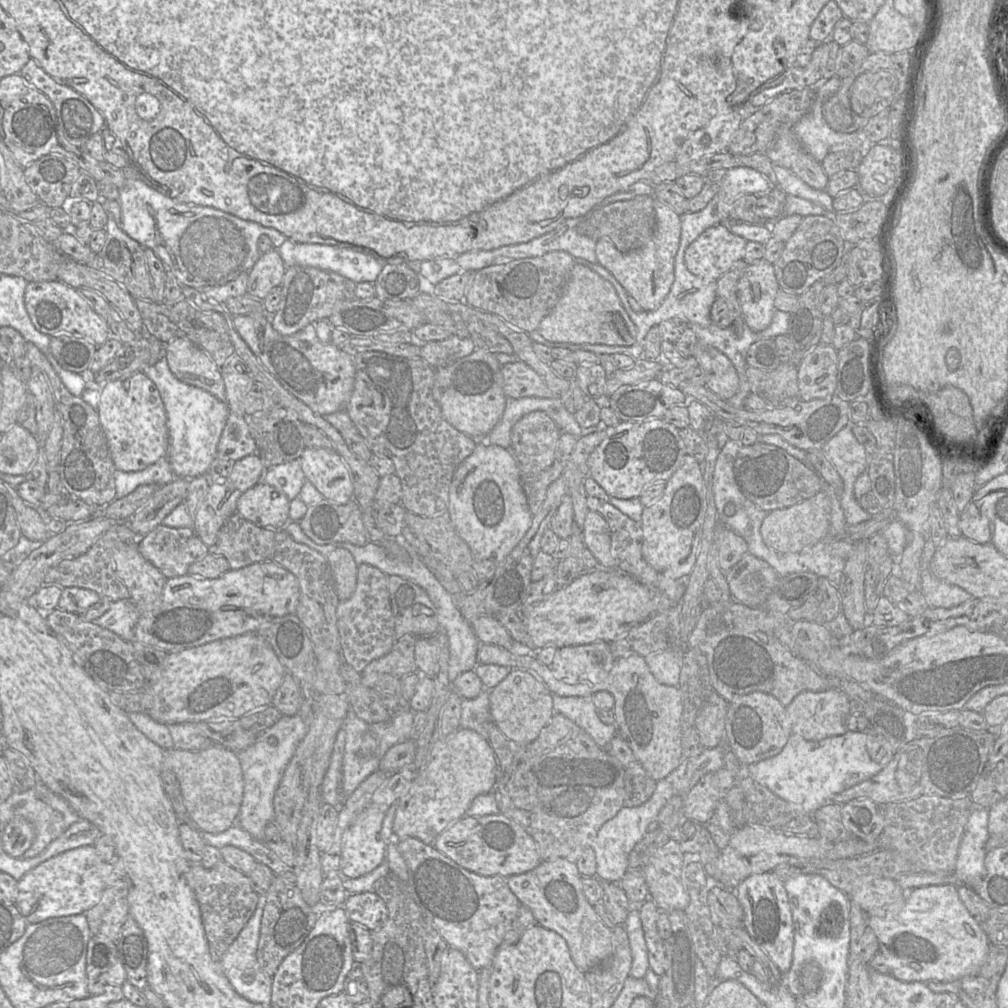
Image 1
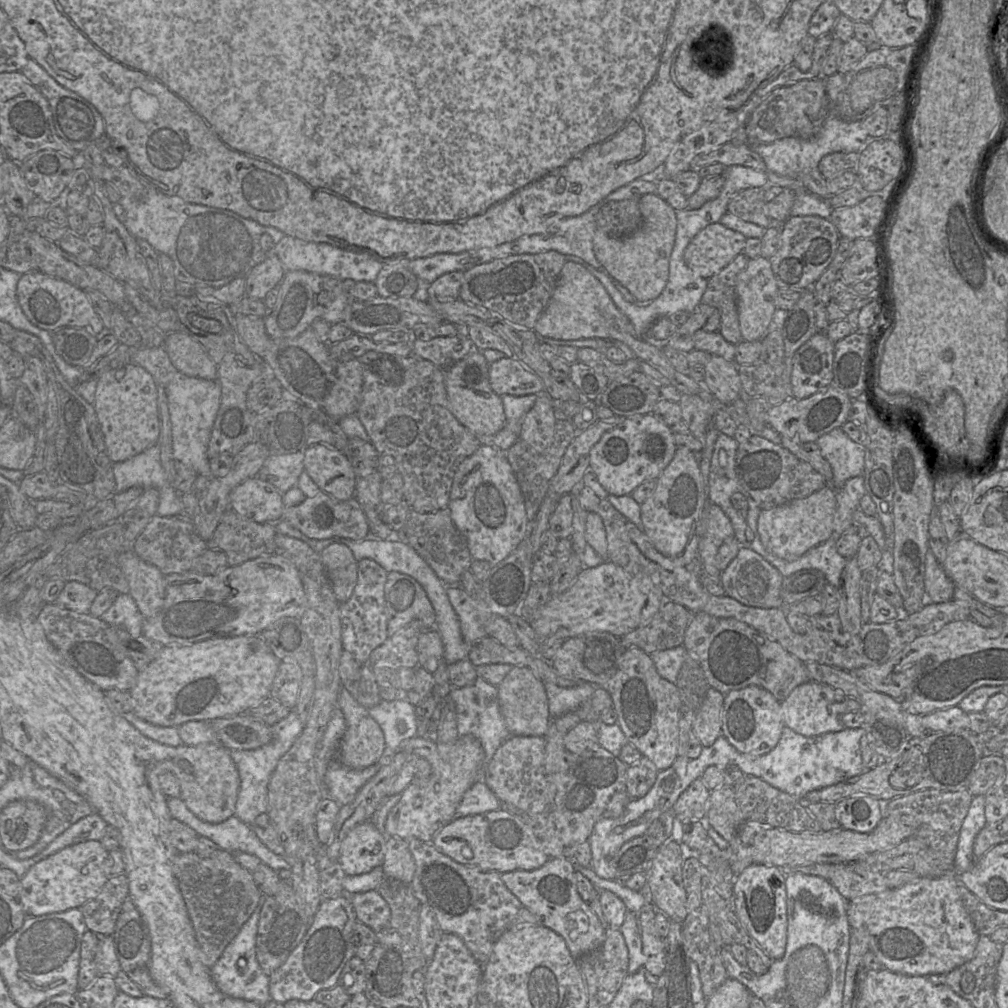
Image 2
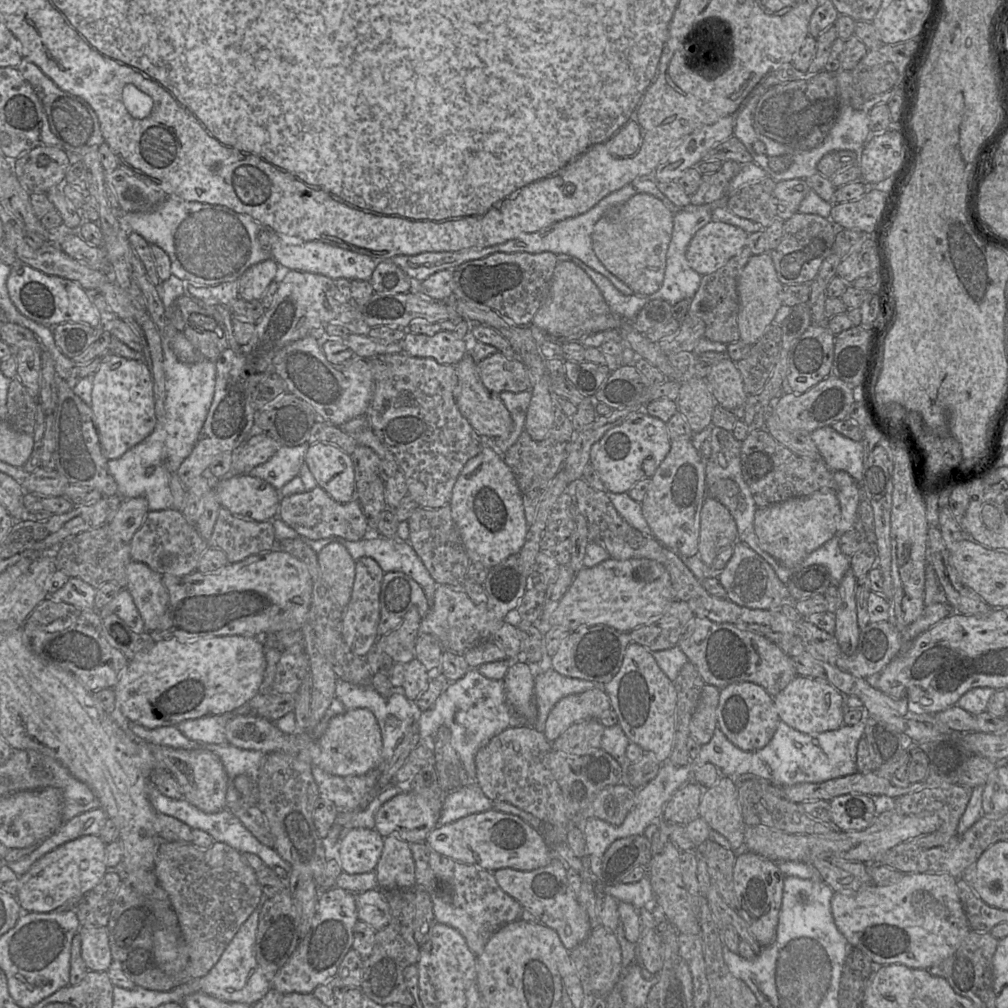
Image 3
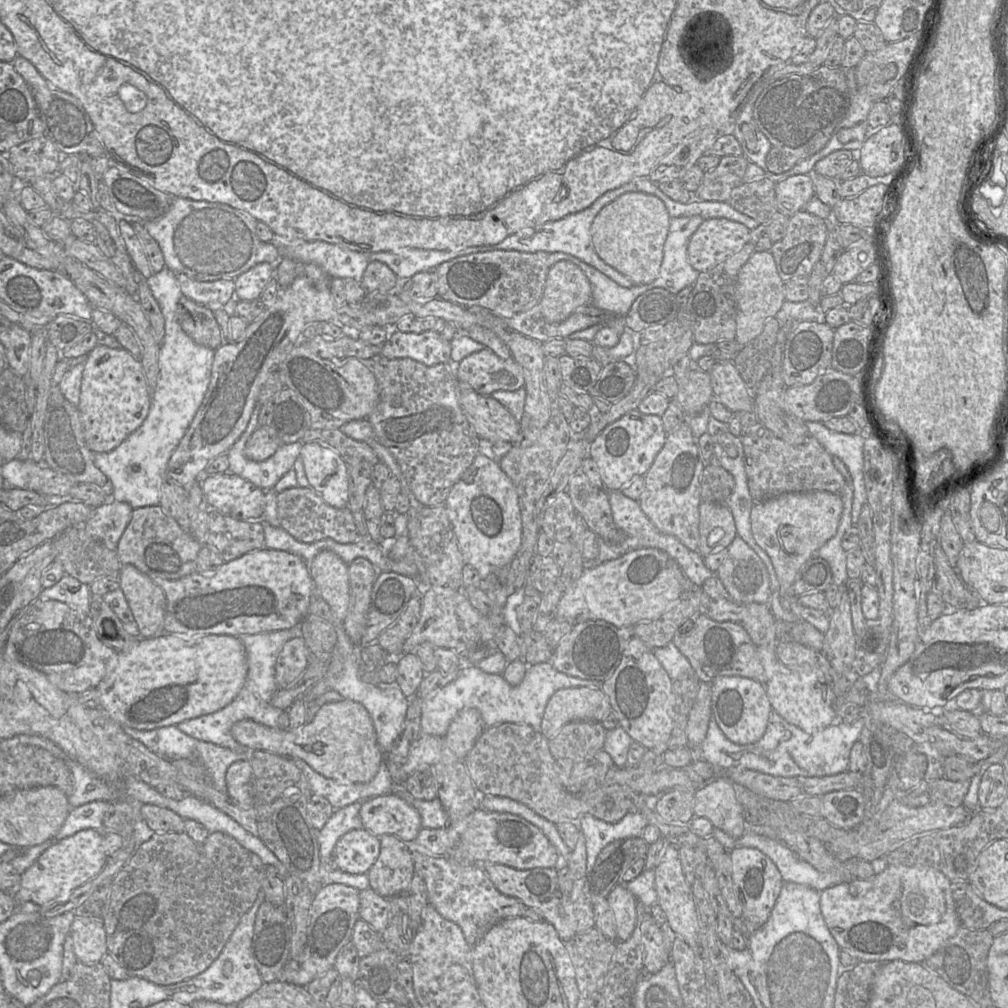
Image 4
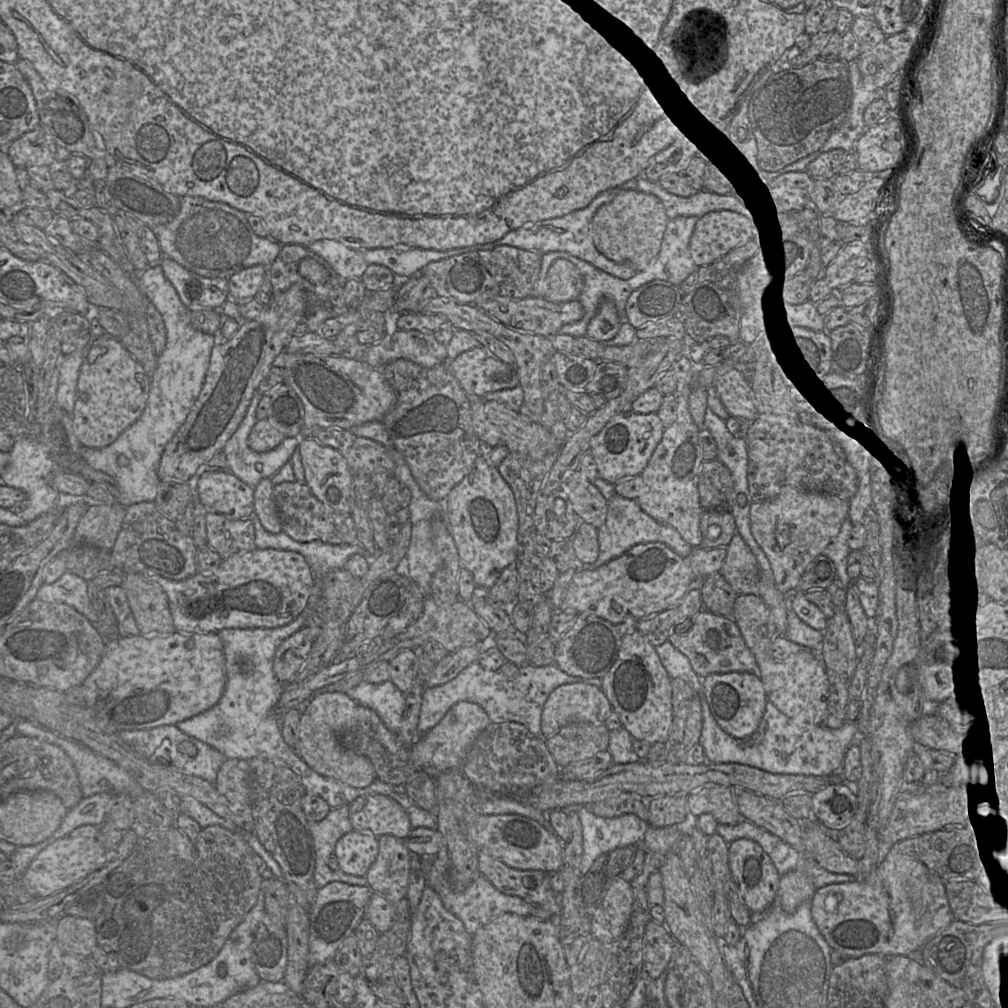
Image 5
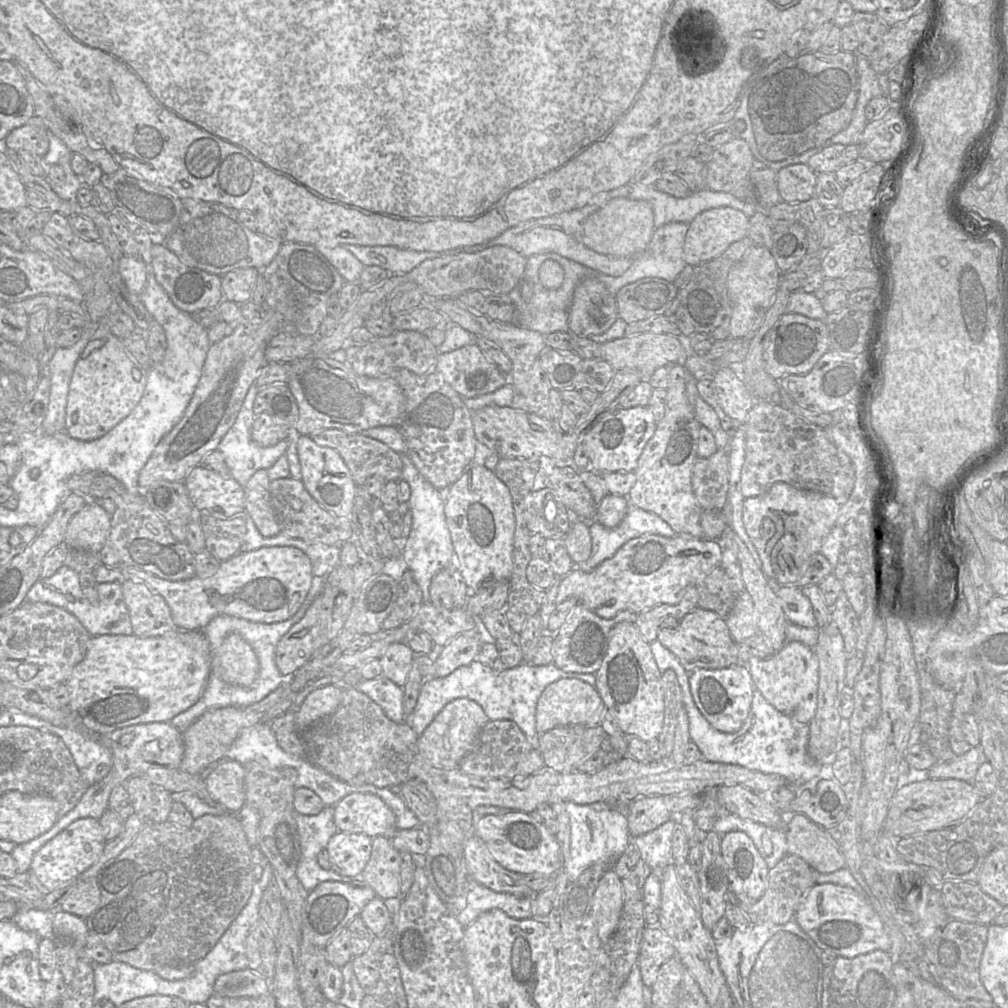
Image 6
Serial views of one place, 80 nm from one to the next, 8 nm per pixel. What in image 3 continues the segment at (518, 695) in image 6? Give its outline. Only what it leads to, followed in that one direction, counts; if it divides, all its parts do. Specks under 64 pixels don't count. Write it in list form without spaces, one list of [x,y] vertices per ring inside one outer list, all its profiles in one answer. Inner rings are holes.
[[[471,668],[460,680],[448,683],[432,707],[420,712],[417,725],[421,741],[424,742],[430,742],[440,726],[447,726],[451,731],[452,746],[460,758],[467,780],[475,781],[477,751],[503,730],[528,724],[509,706],[504,680],[489,679],[477,668]],[[549,668],[535,672],[535,697],[538,715],[532,726],[543,732],[548,715],[555,704],[572,694],[580,694],[592,689],[604,690],[603,683],[571,678]]]

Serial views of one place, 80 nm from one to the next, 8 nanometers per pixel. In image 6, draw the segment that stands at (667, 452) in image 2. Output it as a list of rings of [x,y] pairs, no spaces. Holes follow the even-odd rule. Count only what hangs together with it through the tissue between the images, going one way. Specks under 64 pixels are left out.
[[[647,407],[608,409],[585,435],[583,445],[588,450],[590,468],[599,474],[606,472],[634,472],[647,442],[654,435],[657,422]]]

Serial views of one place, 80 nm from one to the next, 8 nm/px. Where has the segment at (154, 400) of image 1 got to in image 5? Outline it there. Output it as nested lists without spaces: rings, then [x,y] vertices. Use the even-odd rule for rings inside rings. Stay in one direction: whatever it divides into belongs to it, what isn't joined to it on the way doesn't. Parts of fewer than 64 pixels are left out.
[[[110,335],[91,339],[91,349],[80,368],[72,412],[73,431],[80,443],[90,448],[104,448],[112,444],[124,430],[139,419],[145,409],[149,389],[150,380],[142,365],[125,349],[119,339]]]

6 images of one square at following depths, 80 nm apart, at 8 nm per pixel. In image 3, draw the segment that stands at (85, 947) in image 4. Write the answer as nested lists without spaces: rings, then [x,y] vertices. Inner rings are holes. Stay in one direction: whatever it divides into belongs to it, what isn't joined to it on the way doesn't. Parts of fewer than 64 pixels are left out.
[[[83,927],[78,931],[81,957],[89,971],[107,972],[113,960],[105,927]]]

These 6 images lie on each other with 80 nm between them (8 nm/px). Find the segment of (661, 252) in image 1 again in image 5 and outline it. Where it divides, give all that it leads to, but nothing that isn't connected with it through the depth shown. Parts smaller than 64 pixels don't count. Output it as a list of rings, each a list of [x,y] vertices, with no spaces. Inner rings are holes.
[[[622,191],[596,212],[591,221],[591,237],[595,248],[605,257],[641,271],[659,254],[668,221],[664,205],[656,196]]]

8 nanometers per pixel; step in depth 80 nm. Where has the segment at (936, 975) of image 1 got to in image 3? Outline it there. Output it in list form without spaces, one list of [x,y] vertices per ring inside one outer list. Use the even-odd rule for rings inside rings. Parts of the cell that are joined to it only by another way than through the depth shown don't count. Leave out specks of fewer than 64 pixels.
[[[904,873],[900,881],[887,886],[870,883],[853,894],[835,892],[831,899],[832,916],[849,945],[861,950],[873,963],[928,969],[954,953],[971,930],[956,882],[957,878],[947,873]]]

